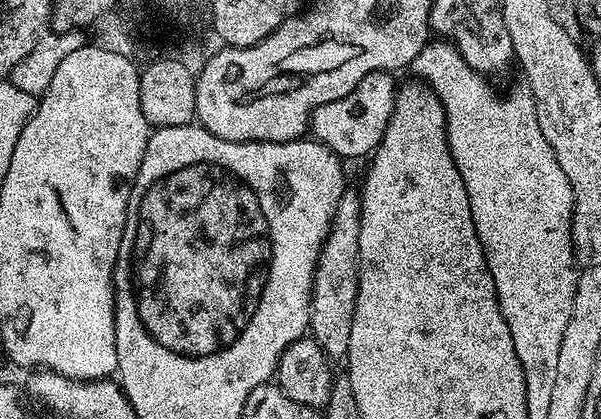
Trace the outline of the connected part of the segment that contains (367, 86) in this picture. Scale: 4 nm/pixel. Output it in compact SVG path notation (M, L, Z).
M387 70L365 74L365 78L361 78L361 82L357 82L357 86L353 90L349 90L349 94L345 94L345 98L337 98L333 102L325 102L321 106L317 106L317 110L311 112L310 135L329 150L336 152L341 158L348 158L347 156L370 157L378 148L391 121L391 115L395 113L397 80L391 76L394 75Z

